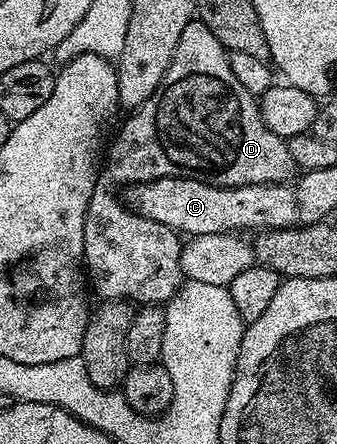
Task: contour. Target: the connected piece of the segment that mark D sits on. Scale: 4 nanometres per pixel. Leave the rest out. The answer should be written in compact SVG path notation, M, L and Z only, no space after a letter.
M191 24L184 28L184 36L180 36L180 44L176 44L174 63L168 68L168 72L164 76L162 83L159 84L158 90L152 92L152 96L148 96L148 100L144 100L144 104L133 111L129 117L130 119L119 128L118 135L114 138L114 143L111 146L109 143L108 154L110 150L110 159L107 162L105 159L104 162L104 174L106 170L107 176L114 182L137 184L140 182L151 182L157 178L188 178L212 183L214 186L252 186L258 183L286 184L295 177L296 167L292 160L292 152L287 139L276 136L276 132L272 132L266 127L255 95L250 94L248 88L244 88L244 84L240 84L240 80L236 80L236 76L230 67L226 47L220 44L220 40L216 40L216 36L212 36L212 32L207 26Z

